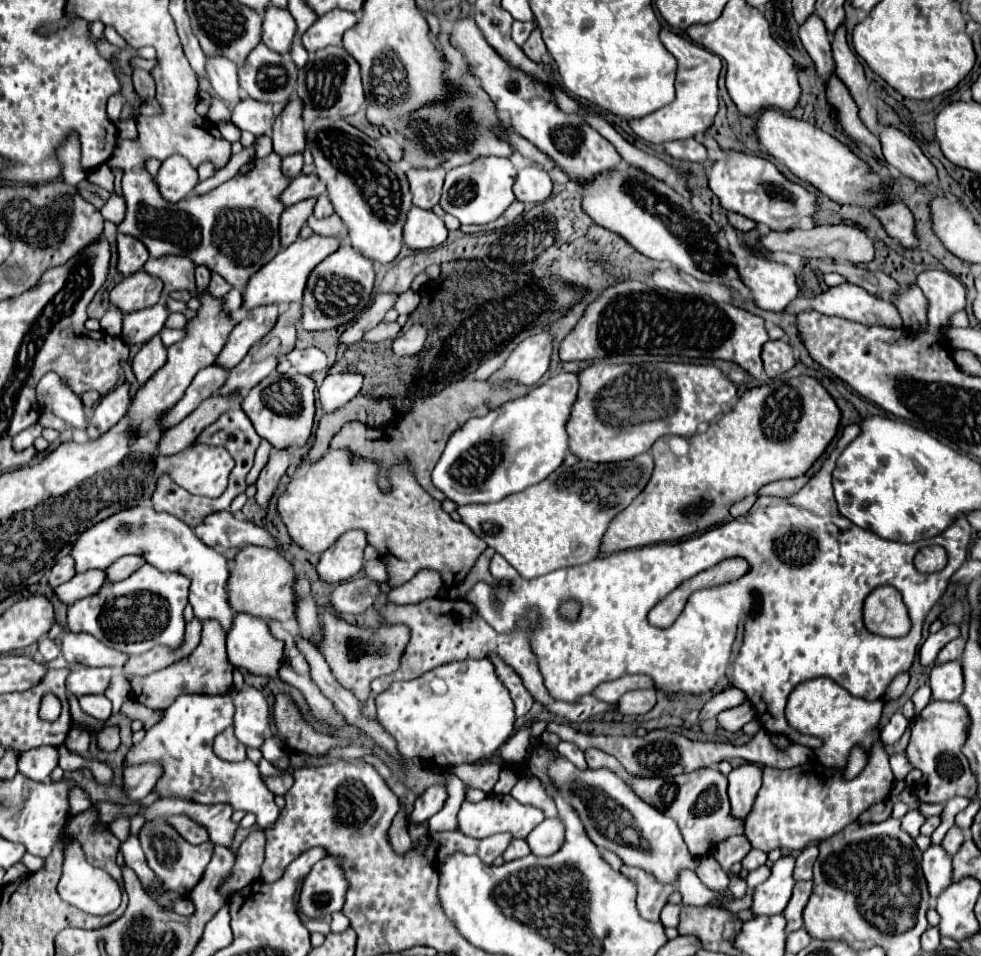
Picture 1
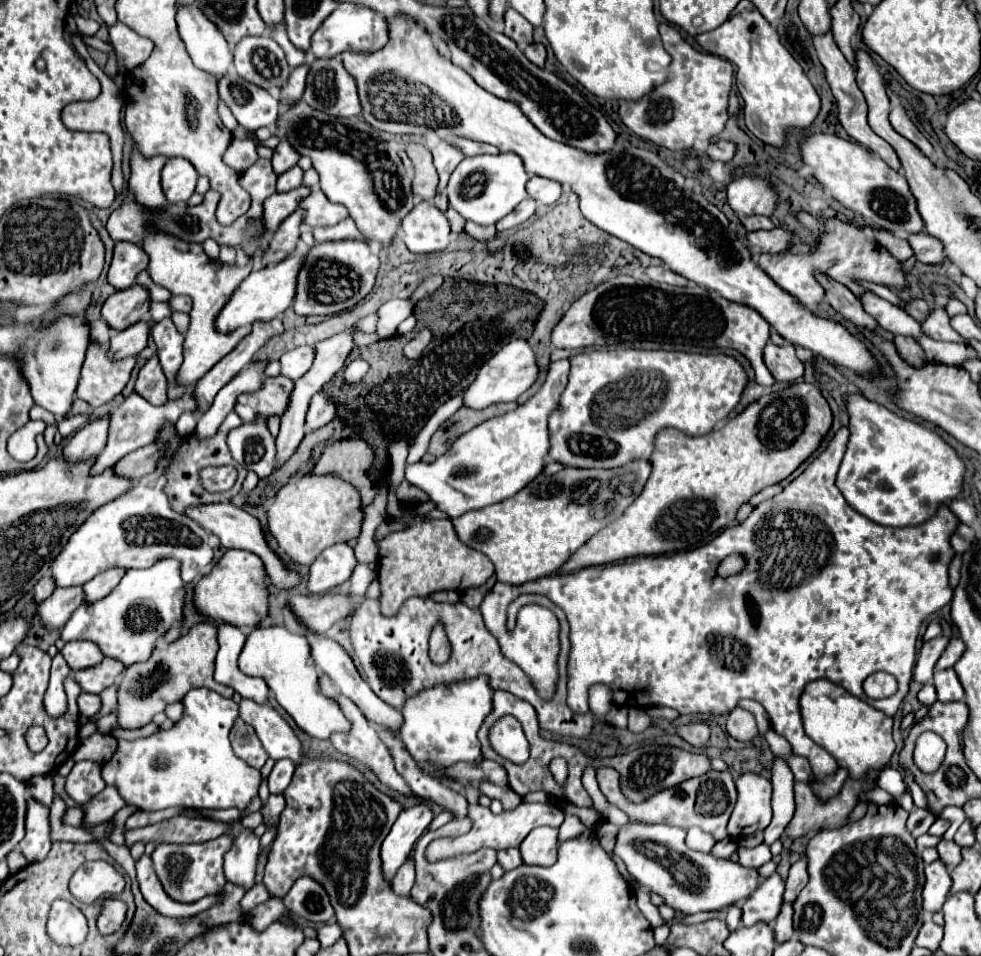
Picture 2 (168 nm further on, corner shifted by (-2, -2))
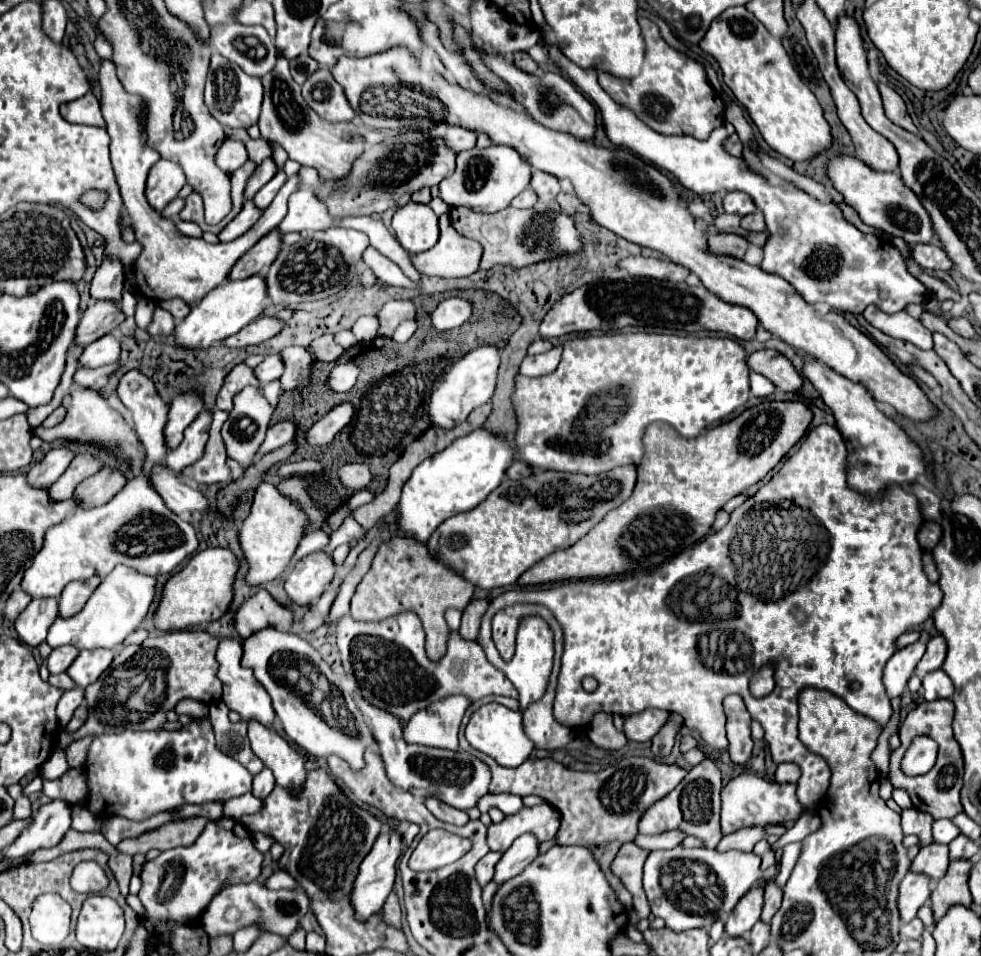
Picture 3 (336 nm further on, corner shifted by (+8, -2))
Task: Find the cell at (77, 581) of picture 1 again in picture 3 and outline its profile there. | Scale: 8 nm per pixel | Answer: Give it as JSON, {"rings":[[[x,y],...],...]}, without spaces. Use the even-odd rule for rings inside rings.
{"rings":[[[56,597],[32,599],[30,605],[14,621],[22,643],[26,643],[30,647],[40,645],[46,639],[48,629],[56,621],[56,617],[58,617],[58,599]]]}

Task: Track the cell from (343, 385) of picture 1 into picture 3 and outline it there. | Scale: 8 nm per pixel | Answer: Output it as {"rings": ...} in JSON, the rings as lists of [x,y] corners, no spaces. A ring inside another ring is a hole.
{"rings":[[[286,419],[286,421],[276,423],[274,427],[268,429],[268,435],[266,435],[266,441],[262,443],[260,453],[270,453],[270,451],[286,445],[288,441],[292,441],[296,435],[296,429],[298,429],[298,425],[294,419]]]}

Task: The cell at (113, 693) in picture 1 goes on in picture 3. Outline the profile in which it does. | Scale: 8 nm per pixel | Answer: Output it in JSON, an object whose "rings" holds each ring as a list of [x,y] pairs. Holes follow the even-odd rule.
{"rings":[[[88,735],[88,737],[84,737],[84,739],[74,741],[74,743],[68,747],[66,755],[68,755],[68,765],[70,765],[70,767],[84,767],[86,759],[88,759],[88,749],[90,749],[90,743],[92,743],[92,741],[94,741],[94,735]]]}

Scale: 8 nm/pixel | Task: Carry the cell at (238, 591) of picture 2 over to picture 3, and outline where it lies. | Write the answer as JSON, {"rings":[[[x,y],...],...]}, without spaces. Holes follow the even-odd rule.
{"rings":[[[208,547],[206,551],[196,553],[188,565],[164,585],[164,597],[154,615],[154,625],[160,631],[180,631],[200,623],[218,621],[230,609],[238,569],[238,559],[230,549]]]}

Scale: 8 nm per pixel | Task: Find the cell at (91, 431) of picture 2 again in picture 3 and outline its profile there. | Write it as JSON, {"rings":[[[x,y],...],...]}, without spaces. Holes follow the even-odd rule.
{"rings":[[[68,445],[50,449],[40,463],[36,463],[28,471],[28,481],[34,487],[50,487],[54,481],[60,479],[60,475],[68,469],[68,465],[74,459],[74,451],[70,451]]]}

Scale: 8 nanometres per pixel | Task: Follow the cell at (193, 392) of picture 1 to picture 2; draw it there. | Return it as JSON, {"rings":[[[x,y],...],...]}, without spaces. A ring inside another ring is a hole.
{"rings":[[[188,391],[182,399],[178,399],[178,401],[168,401],[166,405],[160,405],[160,407],[150,405],[150,403],[148,403],[146,399],[142,399],[138,393],[132,393],[130,397],[124,399],[124,403],[122,403],[116,411],[112,411],[112,417],[110,417],[112,421],[110,421],[110,429],[108,429],[106,447],[104,447],[104,449],[98,453],[98,457],[94,459],[90,473],[92,473],[92,475],[98,475],[98,473],[106,471],[108,467],[116,465],[116,461],[120,461],[124,455],[128,455],[128,453],[136,451],[136,449],[140,449],[140,447],[152,443],[164,423],[168,423],[168,421],[170,421],[170,423],[172,423],[172,421],[176,423],[176,419],[180,417],[182,411],[192,411],[192,413],[194,413],[194,409],[196,409],[196,401],[194,401],[194,397],[192,397],[192,391]]]}

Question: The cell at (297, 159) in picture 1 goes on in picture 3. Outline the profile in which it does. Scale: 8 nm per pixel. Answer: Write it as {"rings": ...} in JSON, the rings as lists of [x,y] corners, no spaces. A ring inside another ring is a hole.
{"rings":[[[278,171],[278,175],[274,175],[274,179],[270,179],[256,195],[254,195],[254,203],[260,207],[260,209],[266,209],[272,199],[276,197],[276,193],[280,191],[280,187],[286,183],[286,173],[284,171]]]}

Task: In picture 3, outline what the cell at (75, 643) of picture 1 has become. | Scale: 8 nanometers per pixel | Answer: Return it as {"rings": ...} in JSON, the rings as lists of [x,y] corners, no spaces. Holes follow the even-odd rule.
{"rings":[[[62,645],[62,647],[56,647],[50,657],[48,657],[48,671],[50,673],[64,673],[72,663],[74,659],[78,657],[78,649],[72,647],[72,645]]]}

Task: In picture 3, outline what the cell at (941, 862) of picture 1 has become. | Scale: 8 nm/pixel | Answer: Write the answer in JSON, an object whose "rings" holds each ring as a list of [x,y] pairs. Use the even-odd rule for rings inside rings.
{"rings":[[[908,873],[902,879],[900,895],[898,895],[898,909],[902,913],[902,921],[908,923],[916,917],[918,909],[928,903],[930,899],[930,877],[922,873]]]}

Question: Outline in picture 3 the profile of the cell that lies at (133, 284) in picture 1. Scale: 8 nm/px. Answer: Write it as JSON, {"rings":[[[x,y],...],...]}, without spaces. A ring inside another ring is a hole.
{"rings":[[[92,301],[88,309],[82,315],[82,321],[78,325],[76,333],[76,343],[88,345],[116,329],[126,315],[114,301]]]}

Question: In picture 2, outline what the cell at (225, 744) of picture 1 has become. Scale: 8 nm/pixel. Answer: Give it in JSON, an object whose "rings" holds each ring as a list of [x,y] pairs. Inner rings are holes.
{"rings":[[[236,717],[234,727],[230,731],[230,743],[236,757],[244,759],[250,767],[262,769],[262,765],[268,761],[268,755],[264,753],[264,747],[260,745],[260,739],[256,737],[254,729],[246,725],[240,717]]]}

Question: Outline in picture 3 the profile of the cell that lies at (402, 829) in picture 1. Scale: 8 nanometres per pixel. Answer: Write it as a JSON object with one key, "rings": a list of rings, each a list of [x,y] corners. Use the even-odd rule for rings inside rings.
{"rings":[[[394,891],[388,895],[388,899],[386,899],[382,911],[384,911],[384,919],[386,919],[390,925],[394,925],[394,927],[402,927],[402,921],[400,921],[400,917],[402,917],[400,901],[398,901],[398,897],[396,897]]]}

